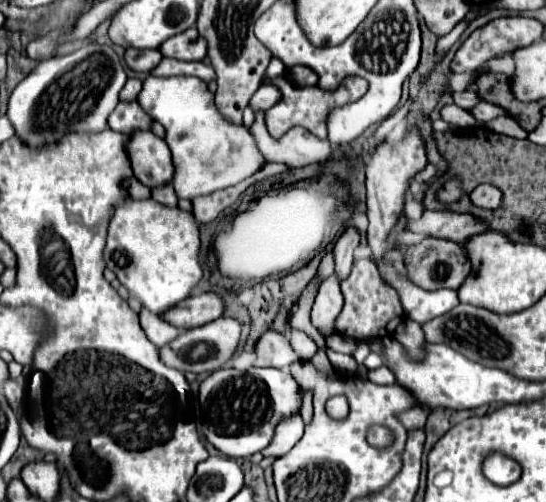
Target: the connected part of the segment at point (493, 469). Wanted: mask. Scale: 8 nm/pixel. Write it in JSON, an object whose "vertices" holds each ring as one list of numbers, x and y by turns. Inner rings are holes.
{"vertices":[[491,452,483,458,483,476,497,486,507,486,521,478,521,466,503,454]]}

